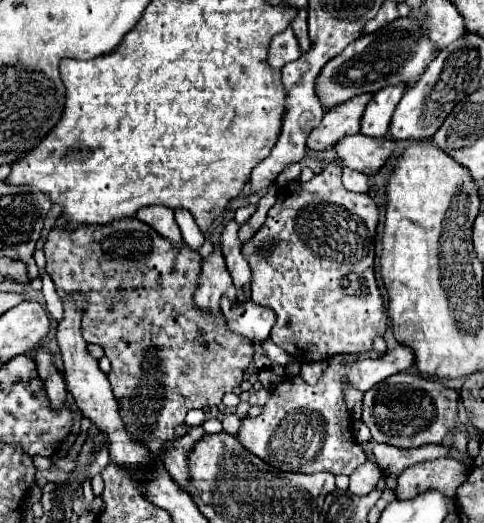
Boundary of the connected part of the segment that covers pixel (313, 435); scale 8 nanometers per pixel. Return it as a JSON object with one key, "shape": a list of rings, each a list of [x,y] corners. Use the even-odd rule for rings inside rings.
{"shape":[[[399,345],[393,351],[387,351],[385,355],[379,357],[361,357],[355,361],[349,361],[349,355],[337,355],[331,357],[327,361],[327,369],[325,373],[319,377],[319,381],[315,385],[307,385],[301,377],[289,377],[285,379],[281,385],[277,385],[271,391],[271,399],[267,401],[267,405],[263,407],[263,413],[259,417],[249,417],[241,423],[237,439],[241,441],[241,445],[255,453],[257,457],[261,457],[265,463],[277,467],[279,471],[293,471],[293,473],[317,473],[317,471],[329,471],[333,475],[351,475],[359,465],[363,465],[367,461],[361,445],[353,439],[351,433],[351,415],[347,411],[345,405],[345,389],[343,385],[349,383],[351,387],[359,389],[359,391],[367,391],[373,385],[377,385],[379,381],[387,379],[393,373],[401,373],[407,371],[413,365],[413,351],[409,347]]]}

